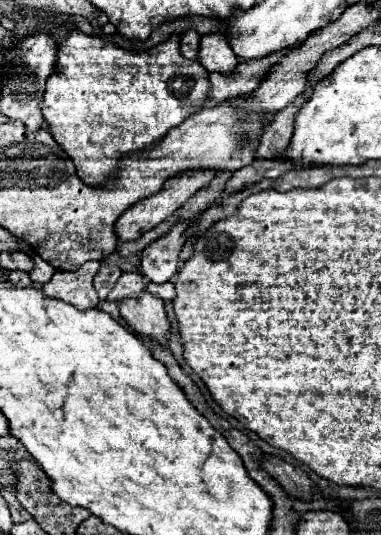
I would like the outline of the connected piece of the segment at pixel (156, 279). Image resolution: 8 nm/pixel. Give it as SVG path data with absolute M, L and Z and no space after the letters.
M196 218L174 224L168 234L154 240L142 252L142 272L150 280L146 290L162 300L172 300L176 296L174 284L168 282L178 270L178 254L186 242L184 234L194 224Z

